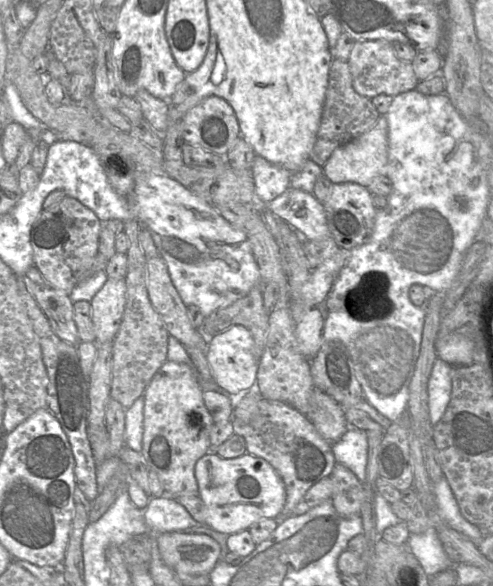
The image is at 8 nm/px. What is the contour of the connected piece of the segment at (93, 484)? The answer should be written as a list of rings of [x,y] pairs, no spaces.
[[[19,279],[19,291],[25,304],[27,314],[32,322],[35,334],[38,337],[43,363],[49,379],[47,388],[47,409],[59,421],[70,443],[75,459],[75,478],[80,497],[92,502],[99,495],[97,485],[97,463],[92,453],[88,433],[87,421],[89,414],[89,383],[83,374],[80,357],[76,346],[61,340],[51,329],[47,317],[36,301],[26,292],[23,280]]]

